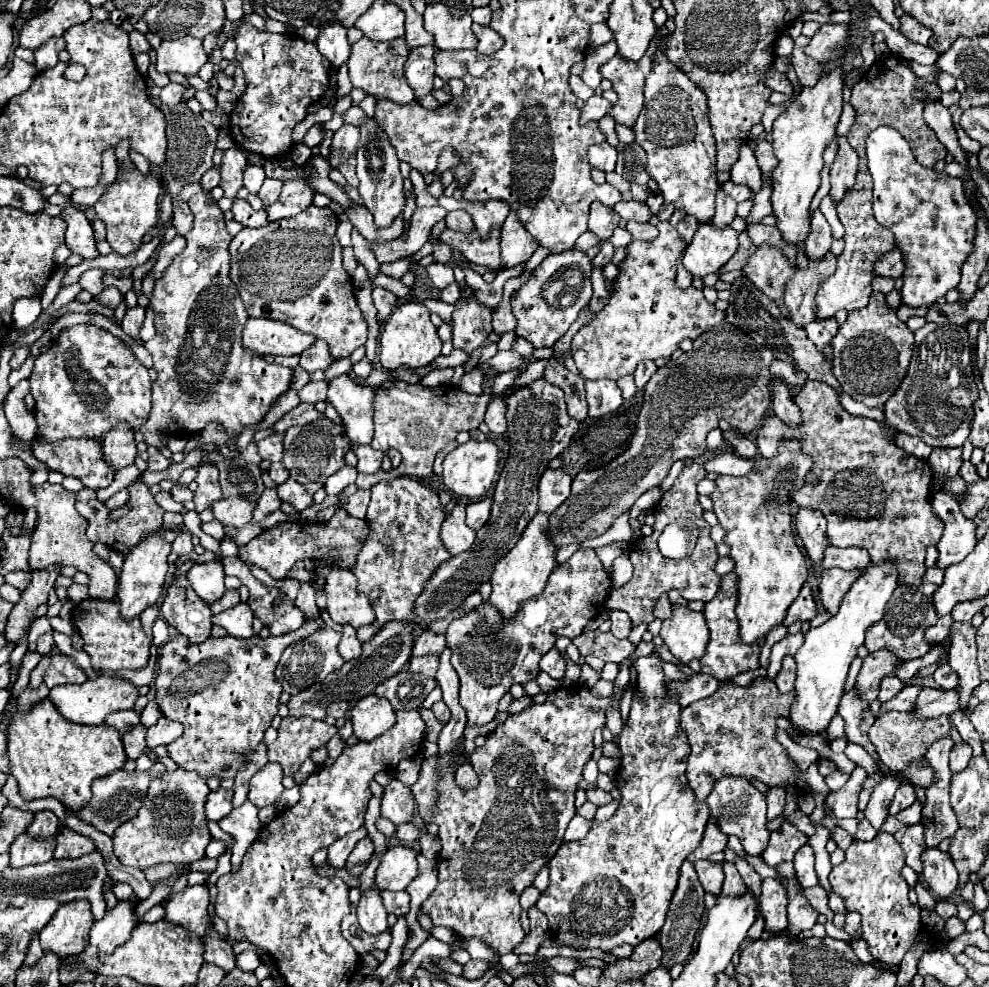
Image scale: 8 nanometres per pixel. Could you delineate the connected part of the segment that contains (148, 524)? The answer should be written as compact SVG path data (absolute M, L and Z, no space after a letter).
M131 483L129 485L129 491L131 491L131 497L129 497L129 505L131 505L131 511L129 515L121 517L121 519L109 519L109 511L105 509L105 505L101 505L101 501L95 497L95 491L93 489L81 489L77 493L77 499L75 499L75 507L77 511L81 513L81 516L87 519L87 537L95 543L95 541L101 541L105 543L109 549L113 551L119 551L119 553L129 553L133 549L133 545L139 545L145 537L153 535L153 533L159 533L161 527L163 527L163 509L155 503L153 495L149 493L147 485L143 483Z

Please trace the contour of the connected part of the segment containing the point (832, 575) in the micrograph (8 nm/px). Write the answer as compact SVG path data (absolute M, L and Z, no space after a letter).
M825 569L821 575L821 601L825 605L825 611L835 615L839 609L839 603L843 595L851 589L851 585L865 573L865 569L853 569L853 571L843 571L843 569Z

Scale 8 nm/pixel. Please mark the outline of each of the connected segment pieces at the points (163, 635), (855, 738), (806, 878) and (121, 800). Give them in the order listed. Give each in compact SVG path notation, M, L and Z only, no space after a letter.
M157 617L155 623L153 623L153 641L155 645L161 645L167 641L167 635L169 635L169 625L163 617Z
M855 687L841 697L839 715L841 715L843 721L845 721L845 735L847 735L847 739L849 739L851 743L863 745L863 747L873 755L873 759L879 761L879 757L877 757L877 753L875 753L875 747L873 747L873 743L871 743L869 737L867 737L867 731L869 731L869 727L873 725L875 715L873 715L873 711L869 709L869 701L861 699L861 697L859 697L859 691L857 691Z
M811 845L801 847L801 849L797 851L793 863L795 863L795 875L797 875L797 881L801 883L803 889L819 885L817 873L815 873L815 867L813 867L813 849L811 849Z
M155 763L151 769L147 771L115 771L107 777L101 777L93 783L93 799L89 801L89 805L85 805L85 809L81 813L77 813L79 819L91 823L95 829L107 833L107 835L113 835L115 829L119 825L123 825L125 821L133 819L137 815L137 809L139 809L139 803L141 799L147 795L147 789L149 789L149 783L151 779L163 775L167 769L163 763Z

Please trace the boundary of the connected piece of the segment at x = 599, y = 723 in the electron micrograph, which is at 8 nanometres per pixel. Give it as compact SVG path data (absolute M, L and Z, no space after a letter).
M575 683L549 693L545 703L533 703L521 713L511 715L487 737L483 747L473 751L471 763L479 775L479 787L473 791L459 789L453 773L449 773L449 777L437 777L433 757L423 761L419 779L411 791L421 819L439 825L439 837L443 843L437 857L439 885L421 905L421 911L429 915L435 925L453 929L461 939L479 937L499 957L513 953L513 949L523 941L525 931L519 921L519 895L533 883L539 869L557 853L565 827L575 815L575 791L577 783L583 779L583 767L593 755L593 733L605 729L609 707L619 703L627 691L631 691L633 697L639 697L637 687L633 685L627 685L621 693L611 697L595 697L589 687Z

